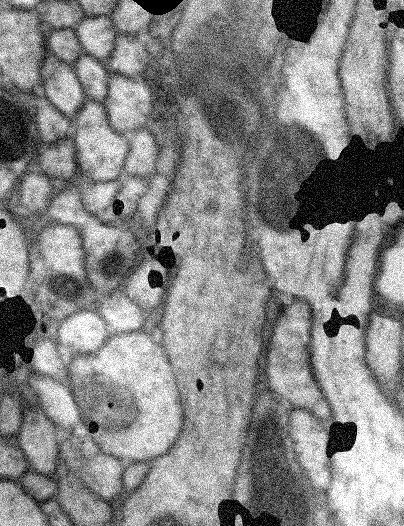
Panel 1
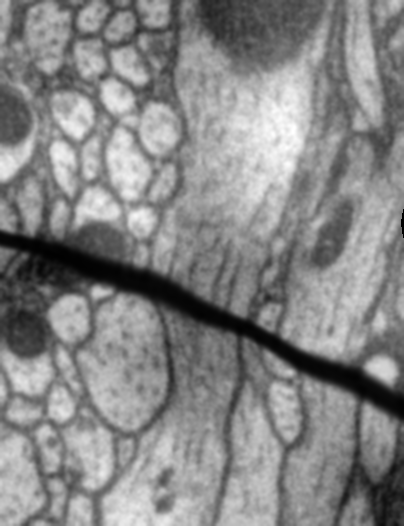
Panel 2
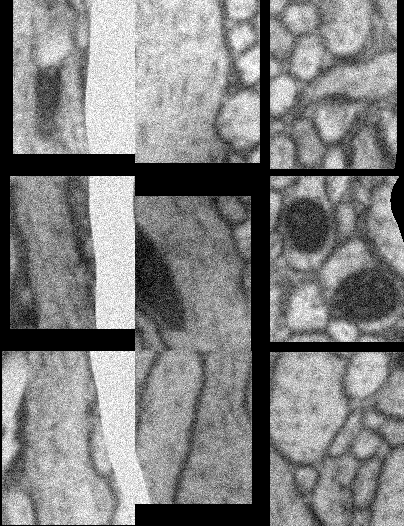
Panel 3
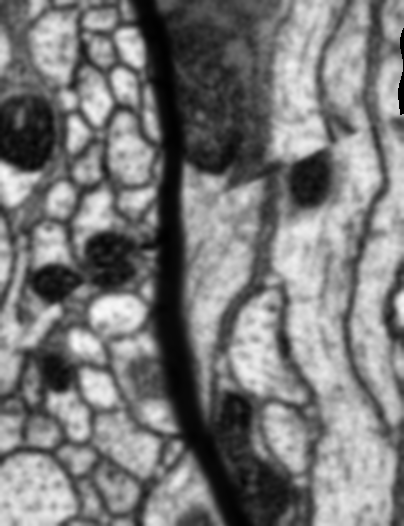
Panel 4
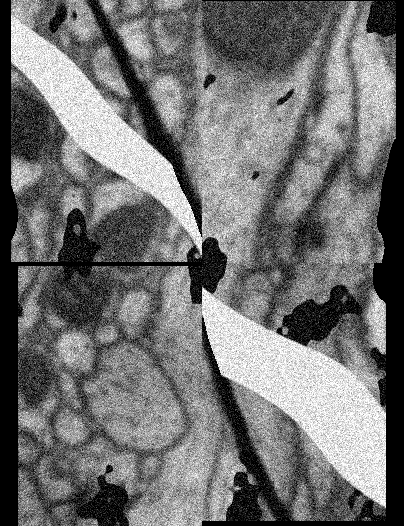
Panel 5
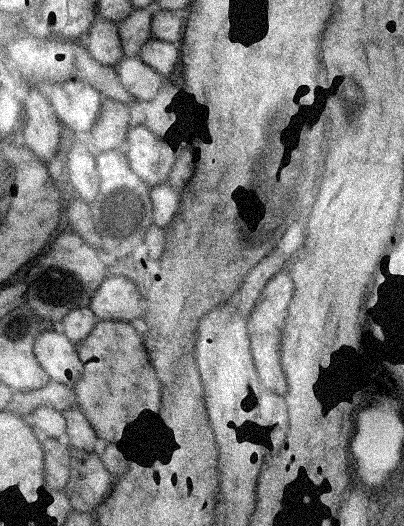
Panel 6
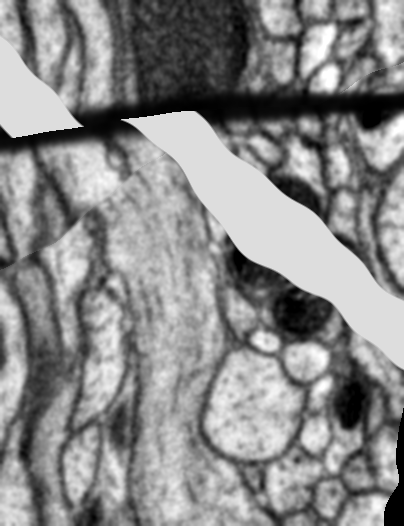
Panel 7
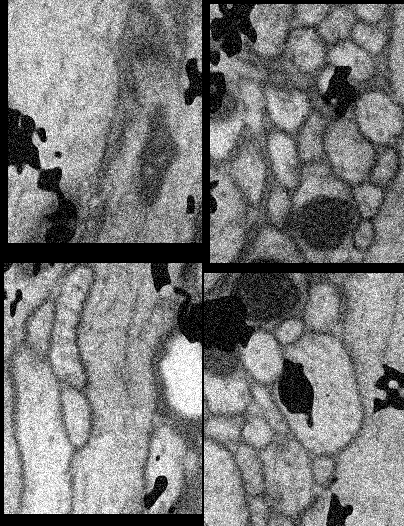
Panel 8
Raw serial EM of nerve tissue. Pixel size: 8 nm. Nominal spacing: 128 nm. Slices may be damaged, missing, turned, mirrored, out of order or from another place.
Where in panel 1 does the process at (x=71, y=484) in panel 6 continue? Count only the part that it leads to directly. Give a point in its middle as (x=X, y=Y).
(x=103, y=474)

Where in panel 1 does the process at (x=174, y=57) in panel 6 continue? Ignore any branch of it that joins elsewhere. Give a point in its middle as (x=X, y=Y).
(x=98, y=36)

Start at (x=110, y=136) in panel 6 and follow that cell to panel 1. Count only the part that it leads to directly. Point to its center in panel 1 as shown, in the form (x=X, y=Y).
(x=58, y=161)

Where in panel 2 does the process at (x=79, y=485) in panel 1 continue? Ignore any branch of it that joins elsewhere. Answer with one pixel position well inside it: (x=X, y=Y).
(x=80, y=518)

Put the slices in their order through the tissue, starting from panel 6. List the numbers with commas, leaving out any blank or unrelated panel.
6, 3, 8, 2, 5, 7, 4, 1

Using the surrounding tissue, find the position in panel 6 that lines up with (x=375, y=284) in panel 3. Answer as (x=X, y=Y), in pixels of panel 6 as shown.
(x=48, y=275)

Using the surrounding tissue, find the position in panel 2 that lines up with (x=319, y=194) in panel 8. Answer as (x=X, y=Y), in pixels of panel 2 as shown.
(x=101, y=214)

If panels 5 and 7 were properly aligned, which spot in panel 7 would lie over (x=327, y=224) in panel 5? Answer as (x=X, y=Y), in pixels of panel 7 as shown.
(x=61, y=209)

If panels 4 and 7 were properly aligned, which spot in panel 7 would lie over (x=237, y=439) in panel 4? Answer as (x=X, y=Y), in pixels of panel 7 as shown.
(x=113, y=464)

